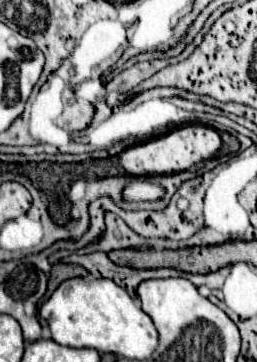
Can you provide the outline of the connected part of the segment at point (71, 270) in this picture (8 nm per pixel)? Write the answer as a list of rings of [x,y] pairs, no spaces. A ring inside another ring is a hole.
[[[58,263],[52,267],[52,273],[50,273],[50,281],[48,281],[48,295],[56,291],[56,287],[66,281],[66,279],[72,279],[72,277],[86,277],[88,271],[84,271],[80,265],[66,265],[66,263]]]

